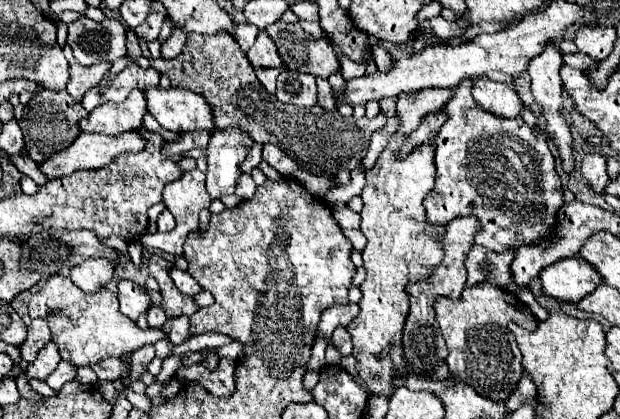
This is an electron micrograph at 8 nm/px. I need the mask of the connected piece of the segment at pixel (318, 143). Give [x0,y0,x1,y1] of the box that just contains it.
[163,32,385,178]

